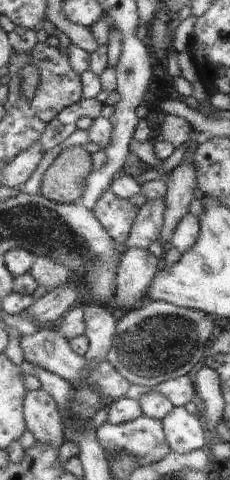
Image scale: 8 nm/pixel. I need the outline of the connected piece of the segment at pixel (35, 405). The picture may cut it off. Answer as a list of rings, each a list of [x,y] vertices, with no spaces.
[[[42,387],[27,393],[24,401],[24,416],[28,431],[38,443],[51,443],[59,447],[66,441],[62,412],[57,407],[53,395],[49,395]]]

